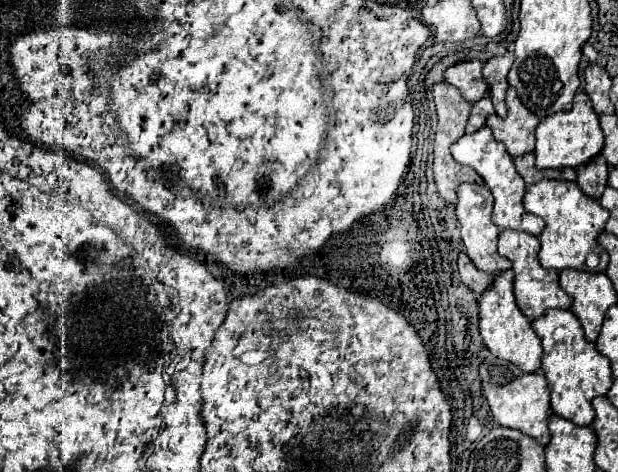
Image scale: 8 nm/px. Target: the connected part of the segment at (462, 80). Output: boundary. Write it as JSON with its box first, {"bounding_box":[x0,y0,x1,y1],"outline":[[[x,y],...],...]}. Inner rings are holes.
{"bounding_box":[446,60,488,102],"outline":[[[470,60],[470,62],[460,62],[454,64],[446,70],[446,82],[456,86],[462,96],[468,102],[478,102],[480,98],[484,98],[488,84],[482,78],[482,62],[480,60]]]}

